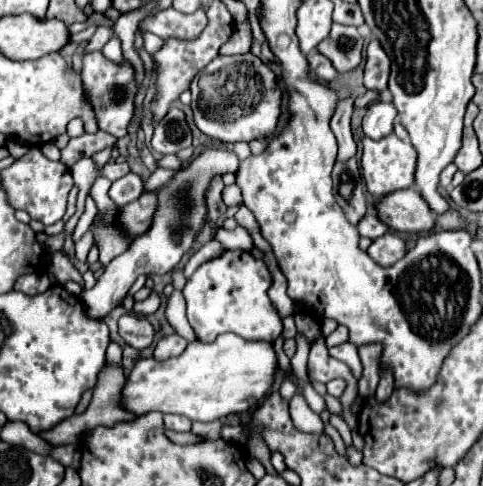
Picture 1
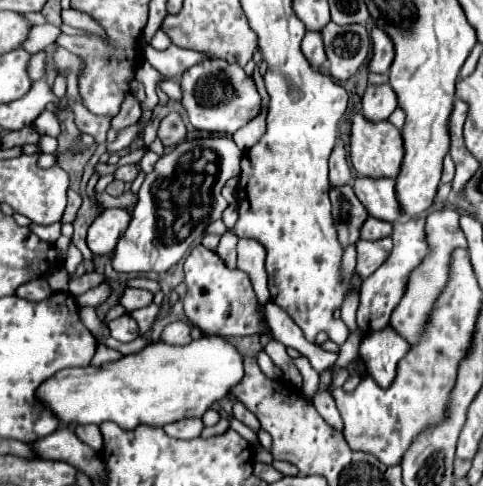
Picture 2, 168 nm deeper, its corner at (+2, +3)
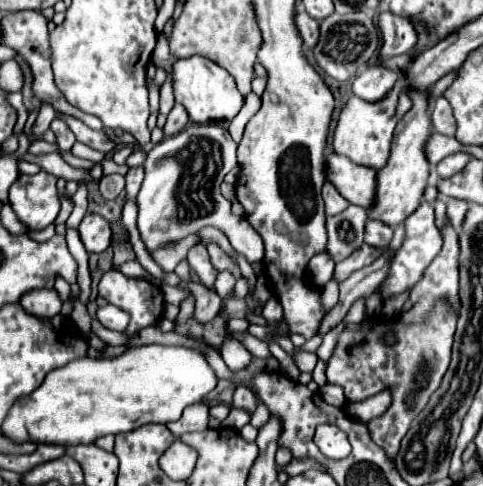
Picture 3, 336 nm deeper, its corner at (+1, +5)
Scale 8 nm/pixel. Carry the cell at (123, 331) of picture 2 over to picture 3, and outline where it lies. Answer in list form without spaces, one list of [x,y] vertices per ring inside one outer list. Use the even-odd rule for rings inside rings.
[[[110,303],[104,307],[98,307],[96,319],[106,329],[112,329],[112,331],[124,331],[128,327],[128,313],[120,311],[116,305],[110,305]]]

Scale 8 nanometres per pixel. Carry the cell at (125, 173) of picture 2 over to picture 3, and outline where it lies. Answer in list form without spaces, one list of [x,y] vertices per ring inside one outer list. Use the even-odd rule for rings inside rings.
[[[134,167],[128,171],[126,175],[126,197],[130,201],[136,203],[136,195],[140,191],[140,185],[142,185],[142,179],[144,179],[144,169],[142,167]]]

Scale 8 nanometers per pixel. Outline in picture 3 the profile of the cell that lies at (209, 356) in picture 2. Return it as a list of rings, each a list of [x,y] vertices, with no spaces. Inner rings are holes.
[[[140,345],[130,347],[126,353],[110,359],[74,359],[72,363],[50,371],[44,383],[32,391],[32,395],[20,397],[10,407],[2,433],[14,443],[48,443],[48,445],[92,445],[96,439],[112,433],[134,431],[146,423],[168,423],[180,419],[188,405],[200,403],[216,387],[216,375],[208,365],[206,357],[186,347],[164,347],[164,345]]]

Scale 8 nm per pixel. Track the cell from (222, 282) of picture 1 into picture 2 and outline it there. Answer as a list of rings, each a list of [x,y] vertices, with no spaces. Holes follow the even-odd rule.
[[[197,245],[185,261],[185,285],[185,315],[191,321],[191,325],[201,329],[203,335],[245,337],[265,335],[271,331],[265,317],[265,309],[257,301],[247,273],[239,269],[229,269],[217,253],[205,249],[203,245]]]

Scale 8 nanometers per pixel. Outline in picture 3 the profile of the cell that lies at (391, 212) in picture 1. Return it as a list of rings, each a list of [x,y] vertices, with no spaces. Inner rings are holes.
[[[336,153],[326,155],[326,179],[332,181],[342,197],[364,209],[372,207],[376,191],[376,171],[360,167]]]

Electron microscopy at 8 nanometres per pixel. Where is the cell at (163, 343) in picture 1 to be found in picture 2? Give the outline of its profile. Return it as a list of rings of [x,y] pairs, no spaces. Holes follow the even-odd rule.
[[[181,321],[169,323],[161,333],[161,341],[169,343],[169,345],[187,345],[191,341],[189,329],[191,329],[189,323],[181,323]]]

